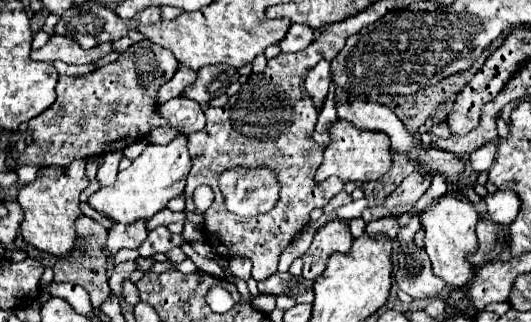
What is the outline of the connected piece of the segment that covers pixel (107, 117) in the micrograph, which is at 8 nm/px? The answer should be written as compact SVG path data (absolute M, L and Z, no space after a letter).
M141 40L137 44L131 44L117 62L107 64L103 68L97 68L95 72L71 78L71 76L59 76L57 82L57 100L37 118L29 120L29 128L33 130L33 144L25 148L23 158L19 158L17 168L33 164L33 166L67 166L71 160L79 158L91 158L91 156L103 156L107 152L123 150L139 140L143 140L149 132L155 128L163 128L169 124L167 118L159 116L157 110L157 88L161 88L165 82L173 78L177 72L179 62L175 56L161 46L155 46L149 40Z

